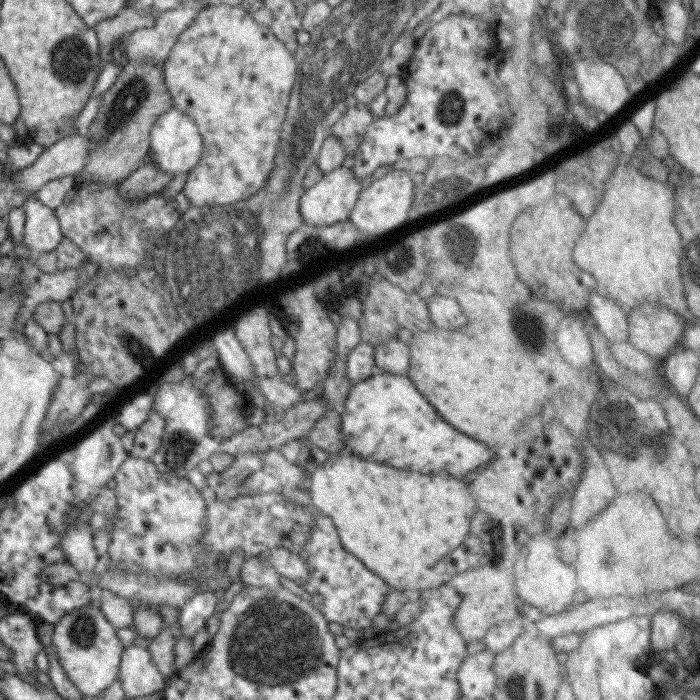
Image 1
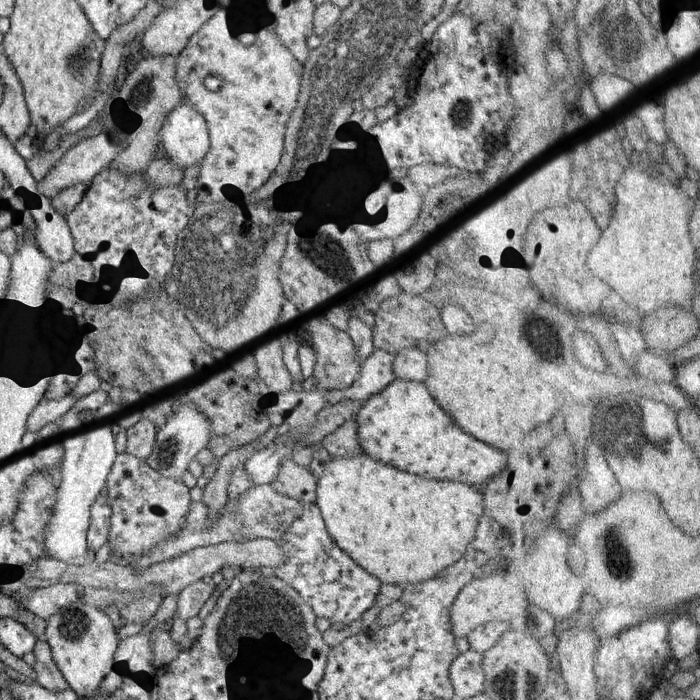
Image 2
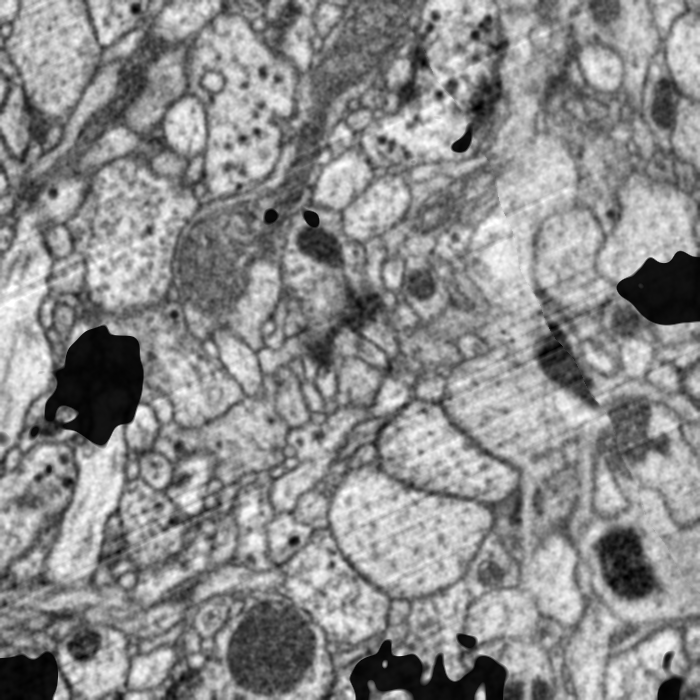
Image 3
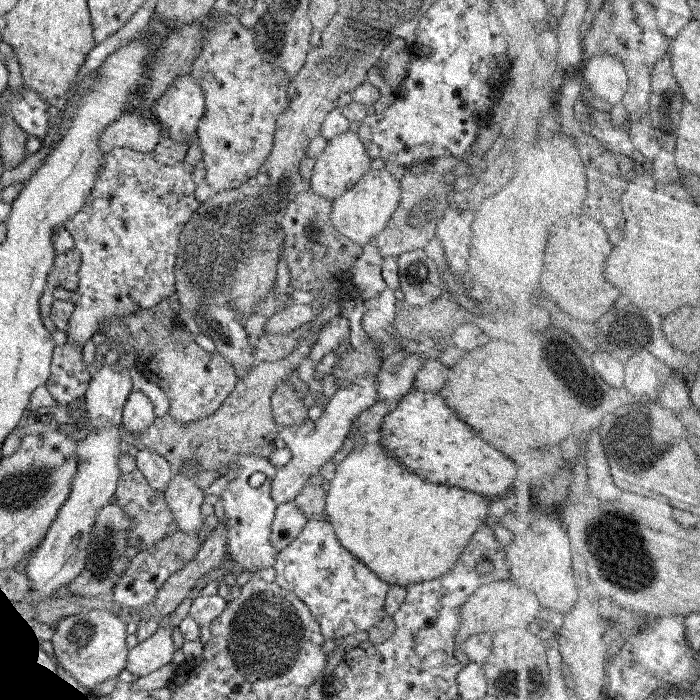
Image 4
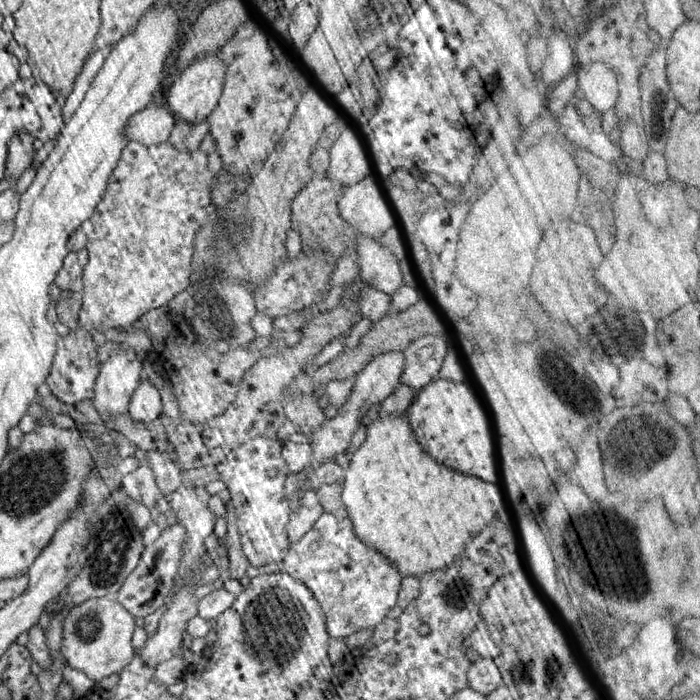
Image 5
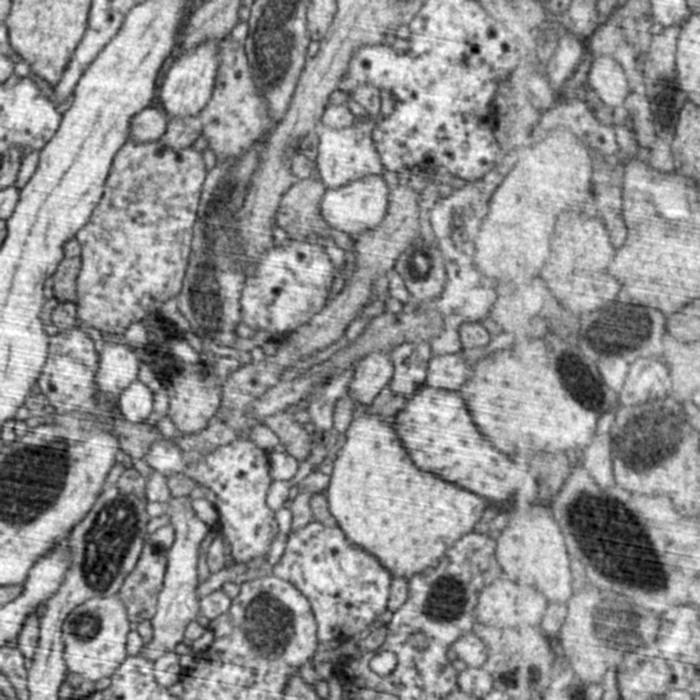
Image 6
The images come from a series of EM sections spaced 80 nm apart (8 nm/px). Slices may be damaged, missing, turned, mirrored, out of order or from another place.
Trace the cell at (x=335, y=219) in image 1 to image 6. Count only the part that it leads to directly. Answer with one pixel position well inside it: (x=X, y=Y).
(x=345, y=155)

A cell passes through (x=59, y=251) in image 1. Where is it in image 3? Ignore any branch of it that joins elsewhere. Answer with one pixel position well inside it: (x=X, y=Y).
(x=68, y=276)

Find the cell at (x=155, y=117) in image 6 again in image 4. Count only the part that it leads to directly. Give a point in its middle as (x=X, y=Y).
(x=136, y=131)

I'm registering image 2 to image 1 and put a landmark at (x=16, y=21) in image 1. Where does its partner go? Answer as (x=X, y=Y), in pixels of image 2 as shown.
(x=24, y=24)

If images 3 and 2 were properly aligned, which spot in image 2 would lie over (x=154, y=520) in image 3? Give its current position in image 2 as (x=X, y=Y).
(x=141, y=496)

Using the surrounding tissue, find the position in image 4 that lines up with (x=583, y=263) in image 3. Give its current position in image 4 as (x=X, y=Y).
(x=588, y=272)

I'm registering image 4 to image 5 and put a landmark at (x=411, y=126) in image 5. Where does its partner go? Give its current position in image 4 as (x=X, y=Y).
(x=427, y=118)

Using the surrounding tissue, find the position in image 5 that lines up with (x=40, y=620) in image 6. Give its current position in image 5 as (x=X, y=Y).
(x=45, y=618)

